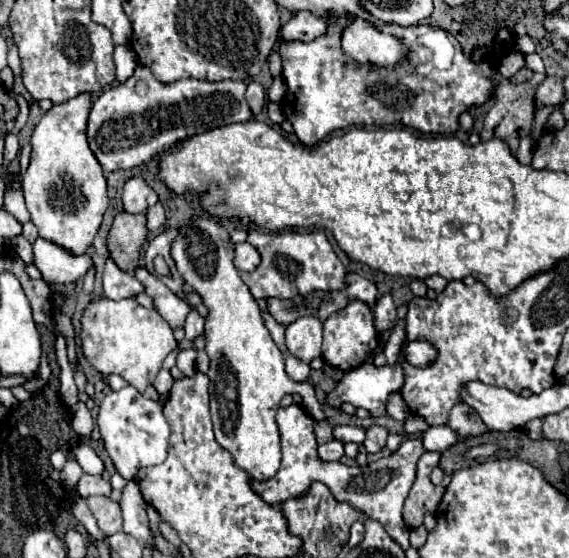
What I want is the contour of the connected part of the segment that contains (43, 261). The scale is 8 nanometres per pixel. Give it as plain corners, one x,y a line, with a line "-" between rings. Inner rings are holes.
37,238
33,242
33,254
35,254
35,266
41,270
45,282
71,284
77,278
83,278
93,264
89,252
73,256
69,250
45,238

